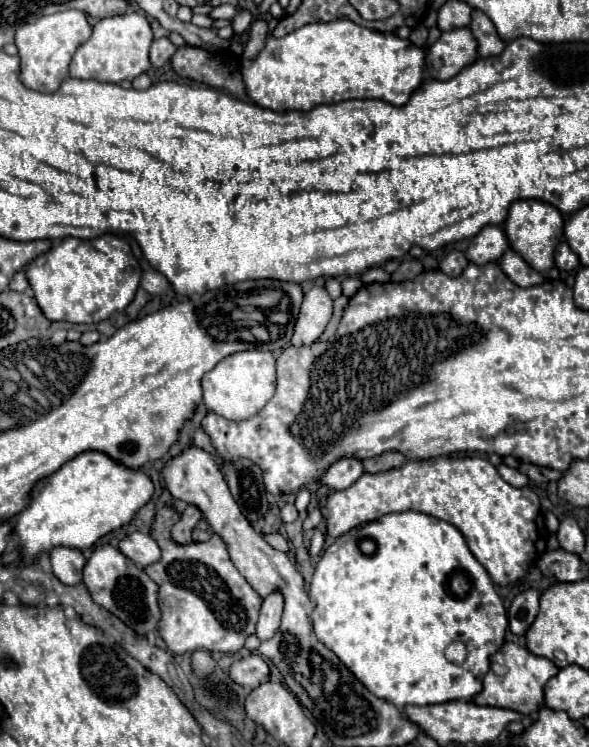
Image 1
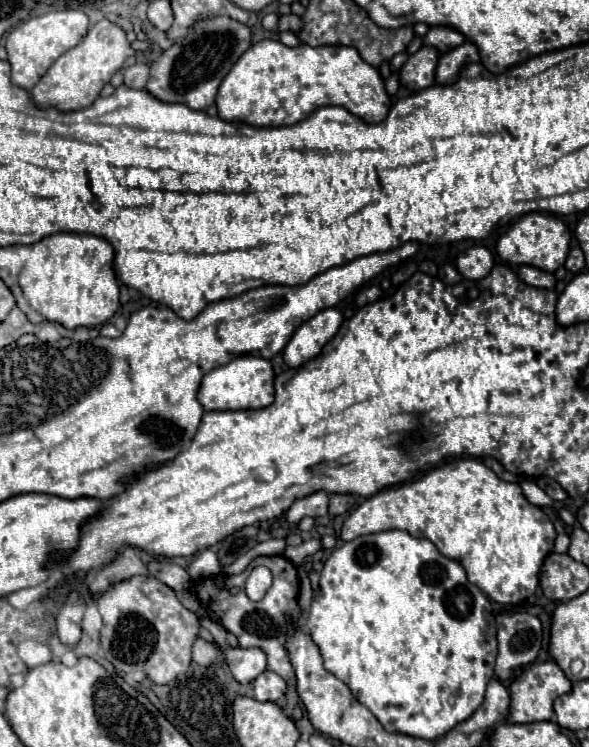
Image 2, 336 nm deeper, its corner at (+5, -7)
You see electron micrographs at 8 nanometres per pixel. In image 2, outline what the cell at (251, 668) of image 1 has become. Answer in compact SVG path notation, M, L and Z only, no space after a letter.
M264 671L252 681L256 701L278 701L286 693L286 681L274 671Z

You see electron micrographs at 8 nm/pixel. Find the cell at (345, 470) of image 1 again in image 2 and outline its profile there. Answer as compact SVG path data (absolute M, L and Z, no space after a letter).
M314 491L312 495L306 495L288 509L286 519L288 523L298 523L302 517L324 517L328 515L328 493L326 491Z

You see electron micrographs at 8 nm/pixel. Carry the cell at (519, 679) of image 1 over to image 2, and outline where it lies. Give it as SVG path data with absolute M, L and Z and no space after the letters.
M554 661L544 663L532 663L528 665L518 677L514 677L508 685L510 693L510 709L508 709L508 721L510 723L534 723L534 721L548 721L554 711L552 703L562 693L568 693L572 687L570 679L562 673L562 669Z

